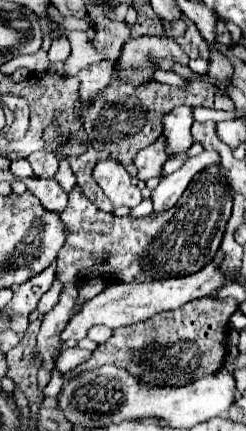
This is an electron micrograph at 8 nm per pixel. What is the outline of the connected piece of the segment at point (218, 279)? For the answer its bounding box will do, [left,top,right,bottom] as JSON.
[60,252,228,344]

